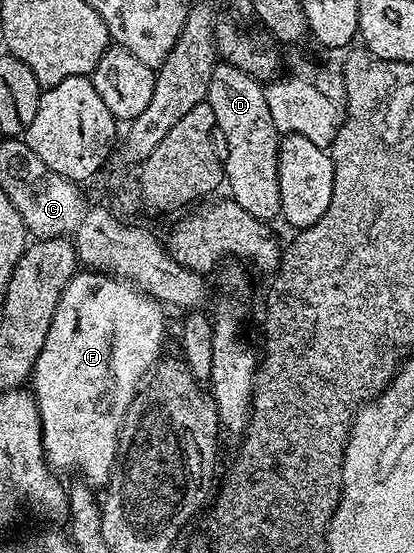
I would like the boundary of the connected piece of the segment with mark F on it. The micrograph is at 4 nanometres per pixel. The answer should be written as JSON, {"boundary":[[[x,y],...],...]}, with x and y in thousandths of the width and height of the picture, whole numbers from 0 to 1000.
{"boundary":[[[225,486],[191,488],[169,503],[135,552],[106,631],[97,631],[77,680],[77,712],[101,763],[101,803],[123,846],[143,854],[191,852],[200,859],[191,861],[217,877],[256,873],[273,852],[278,857],[285,785],[304,741],[336,720],[333,698],[343,684],[360,671],[365,676],[394,647],[401,570],[391,561],[396,555],[384,542],[307,512],[302,505],[251,497]]]}

